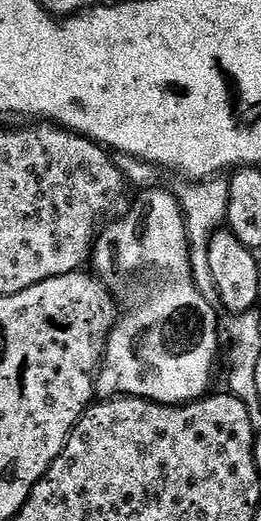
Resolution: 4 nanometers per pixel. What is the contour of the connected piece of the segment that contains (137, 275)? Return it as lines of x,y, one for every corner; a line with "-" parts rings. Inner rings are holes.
144,190
132,204
128,213
123,213
124,220
117,224
109,223
97,235
96,242
90,257
91,267
97,277
110,282
113,289
132,288
128,296
128,309
123,309
122,315
113,323
112,332
108,336
108,344
102,350
102,367
96,373
96,396
100,398
115,398
117,396
137,396
143,400
151,400
153,404
191,404
193,400
203,400
209,395
212,384
212,370
216,366
216,355
220,352
220,336
222,340
222,324
216,321
217,309
212,307
202,294
198,294
198,286
194,286
190,254
188,253
188,235
186,234
186,222
184,212
180,208
180,201
168,190

